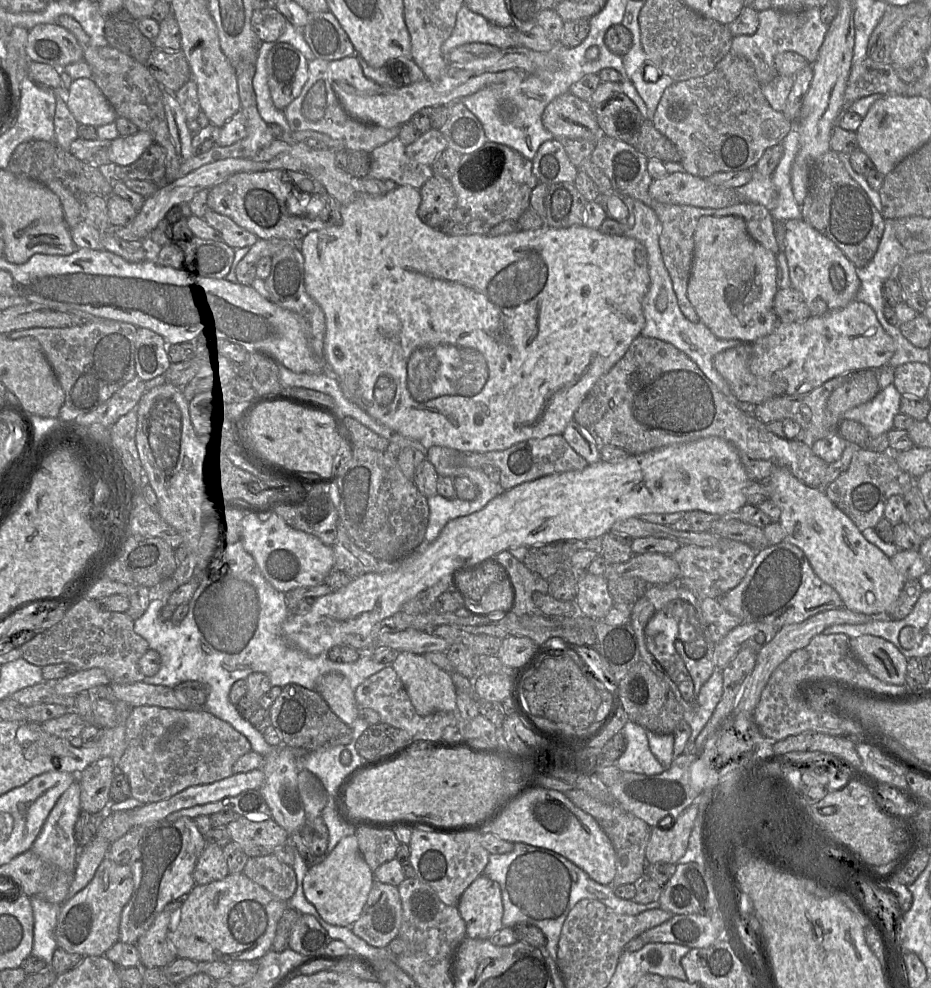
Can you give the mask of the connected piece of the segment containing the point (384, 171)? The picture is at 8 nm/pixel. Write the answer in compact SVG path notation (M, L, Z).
M394 138L370 152L371 165L367 178L392 180L398 186L408 185L420 189L433 176L431 166L409 158L405 145Z

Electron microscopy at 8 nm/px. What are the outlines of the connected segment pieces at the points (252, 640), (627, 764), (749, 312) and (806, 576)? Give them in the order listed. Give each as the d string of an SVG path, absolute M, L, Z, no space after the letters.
M243 544L222 552L194 577L199 580L200 585L189 601L188 613L181 622L172 623L171 620L162 619L160 613L167 600L161 599L151 600L144 614L134 621L135 633L143 637L148 642L149 648L156 650L161 657L159 671L154 676L145 676L143 682L170 688L175 688L186 681L207 684L209 693L203 709L228 723L241 734L253 731L254 726L240 715L237 707L231 703L229 694L235 682L246 680L252 673L267 675L272 687L284 688L290 684L297 684L314 691L320 676L339 673L344 675L349 680L351 688L356 690L368 677L393 664L376 662L371 652L361 652L360 658L355 662L338 663L330 660L327 654L310 656L289 645L281 636L282 624L289 616L285 593L276 590L264 578L253 556Z
M628 721L622 733L626 739L626 749L615 762L618 769L644 775L657 775L665 771L651 752L646 730L642 726Z
M702 216L697 223L694 233L694 253L691 266L691 272L687 285L687 297L694 307L700 321L719 339L734 339L741 343L754 343L774 331L779 323L774 311L774 297L779 287L776 283L777 277L777 259L776 255L770 250L756 242L747 232L745 221L738 216Z
M787 541L757 551L742 581L718 600L724 609L739 617L742 623L767 623L777 628L800 623L817 613L843 606L838 592L815 574L804 552Z

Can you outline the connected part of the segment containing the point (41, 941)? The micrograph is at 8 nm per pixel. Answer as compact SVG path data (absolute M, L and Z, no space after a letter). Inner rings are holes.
M33 896L31 907L34 918L31 956L44 960L50 968L53 953L58 948L55 929L61 906L49 903L41 896Z

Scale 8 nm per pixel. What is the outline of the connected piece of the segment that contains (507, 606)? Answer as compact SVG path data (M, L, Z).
M508 577L492 583L484 593L480 602L473 604L469 600L466 608L476 614L490 615L497 612L509 611L515 605L515 591Z

